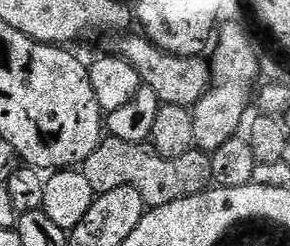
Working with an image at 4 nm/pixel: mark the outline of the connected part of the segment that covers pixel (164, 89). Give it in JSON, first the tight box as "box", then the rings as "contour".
{"box":[117,35,212,109],"contour":[[[123,35],[119,39],[123,40],[119,42],[117,51],[122,59],[127,60],[133,66],[136,74],[140,74],[142,87],[152,90],[152,94],[156,94],[160,103],[193,109],[207,99],[212,81],[210,66],[205,59],[168,55],[155,47],[150,40],[146,39],[145,35],[130,35]]]}

